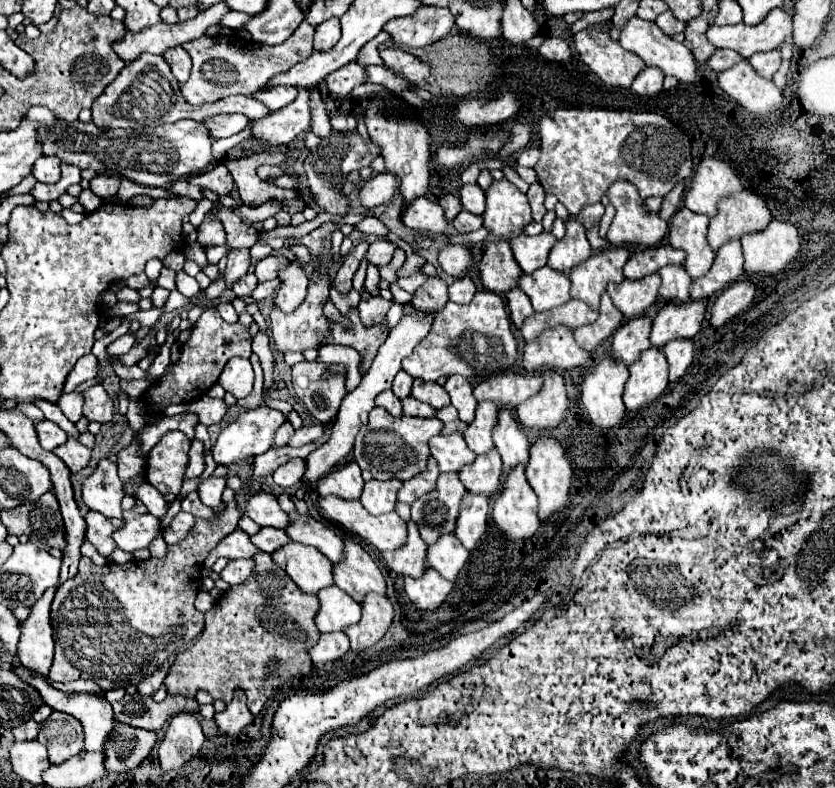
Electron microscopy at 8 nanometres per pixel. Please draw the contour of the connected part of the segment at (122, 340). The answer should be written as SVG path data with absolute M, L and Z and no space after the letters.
M127 333L127 335L119 337L119 339L115 339L115 341L107 347L107 353L109 353L109 357L127 353L127 351L133 347L133 343L135 343L135 335L133 335L133 333Z

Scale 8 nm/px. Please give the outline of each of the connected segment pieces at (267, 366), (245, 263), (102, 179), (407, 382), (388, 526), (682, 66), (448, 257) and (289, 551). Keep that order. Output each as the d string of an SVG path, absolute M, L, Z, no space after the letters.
M257 333L257 337L253 339L253 351L259 355L261 359L261 365L263 365L263 373L265 373L265 379L267 383L271 381L271 375L273 375L273 351L271 351L271 345L268 335L265 333Z
M231 249L229 251L229 261L227 261L227 267L225 267L225 285L227 285L227 289L231 289L233 283L237 283L241 277L247 275L249 265L251 265L249 249Z
M97 175L91 179L91 191L97 193L101 199L107 199L117 193L121 185L121 177L111 177L111 175Z
M399 371L395 381L393 381L393 393L399 397L399 399L405 399L411 395L411 387L413 387L413 377L407 375L405 371Z
M337 497L319 499L319 505L329 521L379 551L395 551L407 543L407 523L395 511L373 517L359 501L343 501Z
M633 17L631 21L627 21L619 45L623 49L629 49L633 53L637 53L649 67L657 67L663 71L665 77L675 77L679 79L679 83L695 83L699 77L699 69L697 69L697 61L691 49L687 49L683 43L677 43L675 39L667 37L661 33L661 29L651 23L651 21L643 21L639 17Z
M449 245L439 253L439 267L455 279L469 277L471 263L473 263L473 255L465 245Z
M289 541L271 557L305 593L317 595L321 589L333 583L333 565L315 547L305 547Z

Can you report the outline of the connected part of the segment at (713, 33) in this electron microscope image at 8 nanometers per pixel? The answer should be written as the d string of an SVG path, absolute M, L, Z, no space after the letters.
M773 9L767 19L755 27L745 23L731 27L713 25L707 31L707 39L719 49L739 51L743 57L751 57L759 51L775 51L783 43L791 43L793 37L793 13L785 9Z

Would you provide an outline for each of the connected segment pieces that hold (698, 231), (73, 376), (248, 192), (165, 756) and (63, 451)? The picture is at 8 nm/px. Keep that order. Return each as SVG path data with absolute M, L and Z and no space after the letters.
M683 207L671 217L669 223L671 223L667 235L669 243L675 249L683 249L687 253L687 259L683 263L685 271L689 273L691 279L703 277L711 269L715 257L707 243L709 217L693 213L687 207Z
M93 353L89 355L83 355L75 367L71 369L71 373L67 375L67 381L65 381L65 387L63 387L63 393L69 393L69 391L75 391L83 381L89 381L89 379L95 379L99 373L99 361Z
M275 149L275 151L255 153L255 155L249 155L243 159L227 161L227 167L233 175L233 181L237 185L243 205L259 207L267 201L285 201L296 197L296 191L261 182L257 177L259 165L279 165L281 167L285 163L285 159L287 159L285 153Z
M179 713L171 717L165 737L159 743L159 763L163 771L181 769L203 747L205 735L199 721L191 713Z
M69 439L67 445L57 447L53 453L65 461L65 465L71 469L71 473L79 473L91 461L91 451L87 447L83 447L77 439Z

